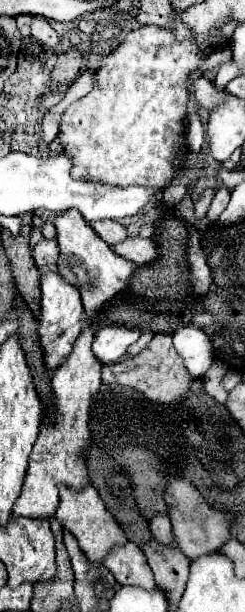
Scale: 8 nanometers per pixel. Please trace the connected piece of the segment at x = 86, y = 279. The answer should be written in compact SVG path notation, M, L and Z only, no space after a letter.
M67 209L61 215L55 217L55 229L57 229L57 243L59 243L59 273L71 281L73 285L79 287L81 291L81 301L87 313L87 319L93 321L93 313L105 305L113 295L121 293L135 269L135 265L121 255L113 253L111 247L91 229L91 225L79 215L75 209Z

